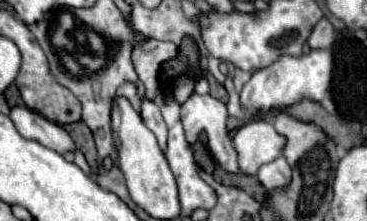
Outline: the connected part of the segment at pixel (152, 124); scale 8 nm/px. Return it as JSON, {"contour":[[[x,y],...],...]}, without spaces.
{"contour":[[[138,83],[138,95],[142,99],[142,119],[144,119],[146,127],[156,135],[160,149],[166,151],[166,123],[162,119],[162,113],[160,113],[160,109],[158,109],[158,105],[154,101],[144,99],[142,83]]]}

